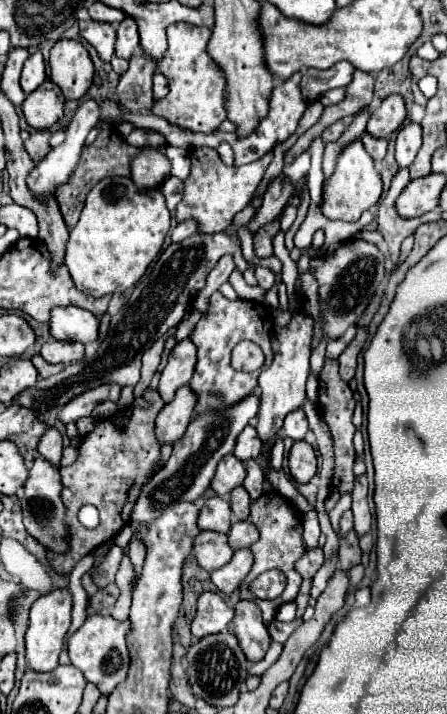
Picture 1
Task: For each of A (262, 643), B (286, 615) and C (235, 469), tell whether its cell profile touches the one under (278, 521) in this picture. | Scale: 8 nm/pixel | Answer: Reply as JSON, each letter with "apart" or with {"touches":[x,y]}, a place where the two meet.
{"A":{"touches":[258,607]},"B":{"touches":[284,604]},"C":"apart"}

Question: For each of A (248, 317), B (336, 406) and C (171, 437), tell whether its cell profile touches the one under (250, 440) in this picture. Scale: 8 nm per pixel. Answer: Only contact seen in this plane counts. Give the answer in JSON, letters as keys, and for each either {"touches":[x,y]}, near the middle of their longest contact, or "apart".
{"A":"apart","B":"apart","C":"apart"}

